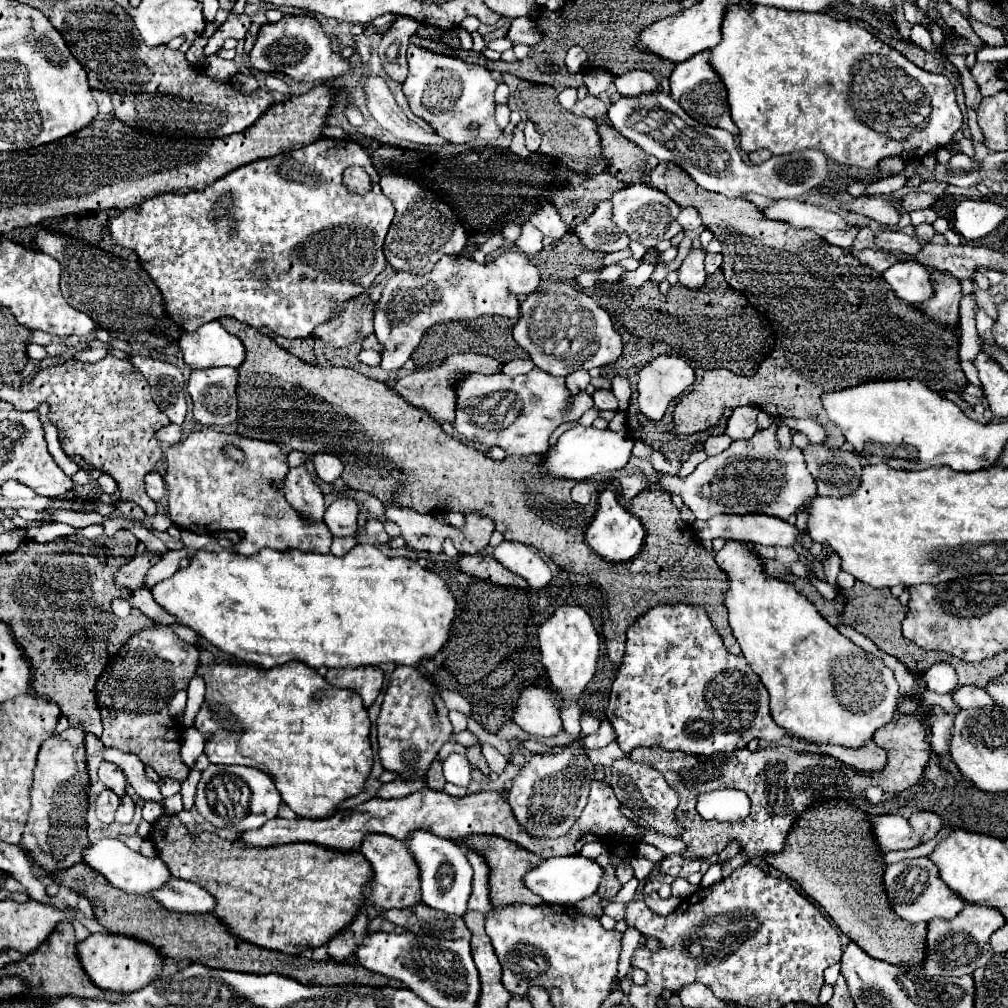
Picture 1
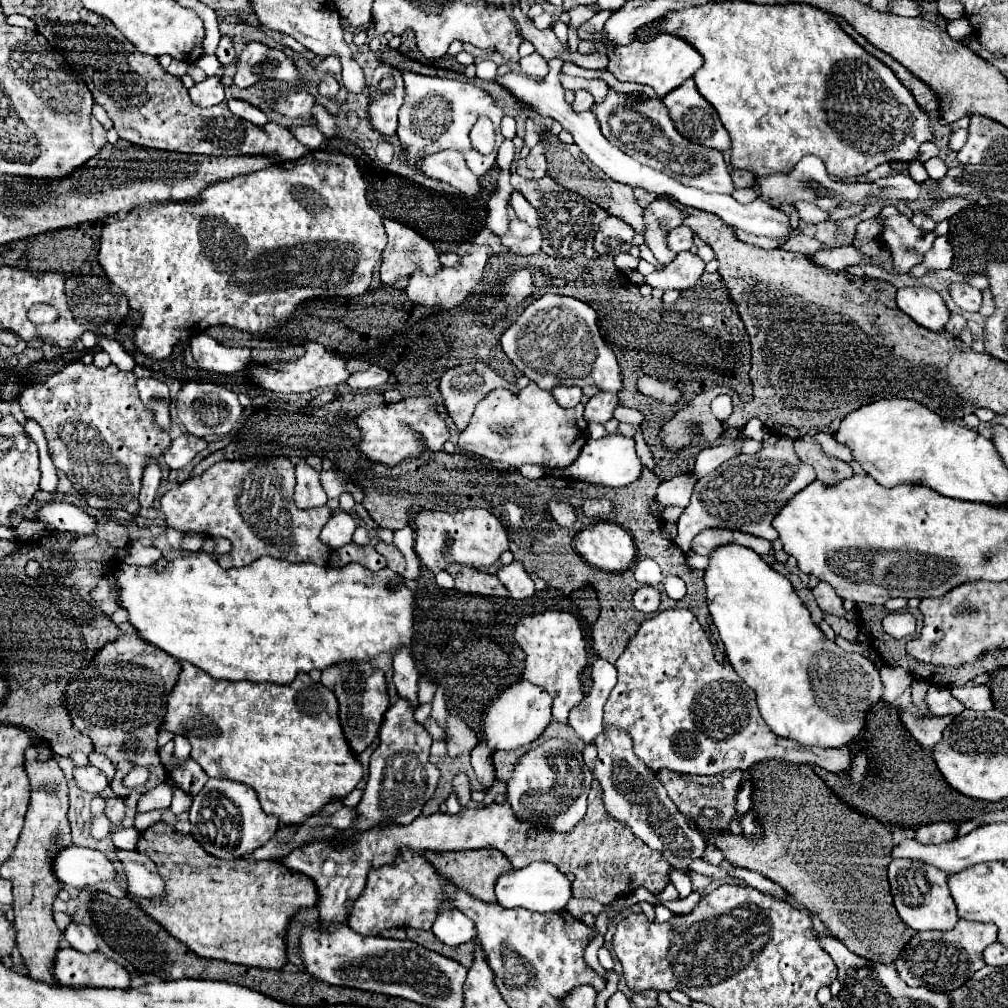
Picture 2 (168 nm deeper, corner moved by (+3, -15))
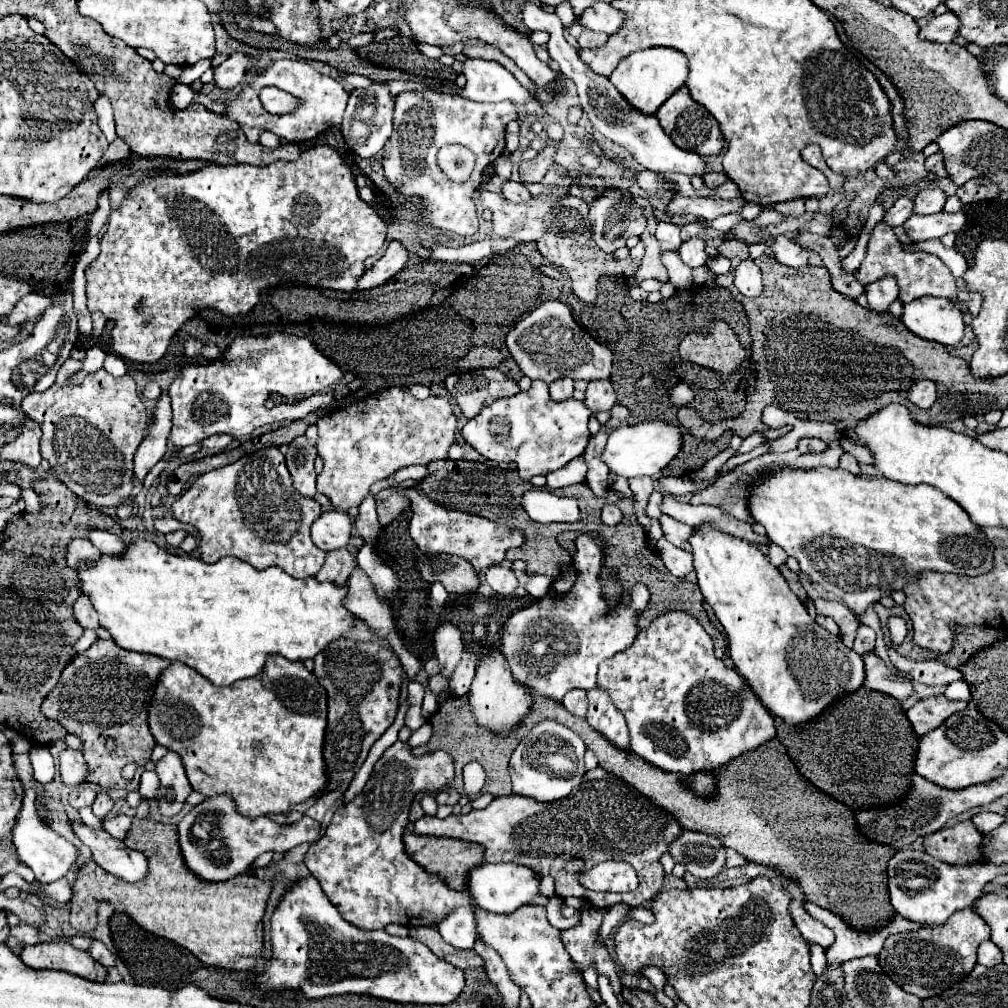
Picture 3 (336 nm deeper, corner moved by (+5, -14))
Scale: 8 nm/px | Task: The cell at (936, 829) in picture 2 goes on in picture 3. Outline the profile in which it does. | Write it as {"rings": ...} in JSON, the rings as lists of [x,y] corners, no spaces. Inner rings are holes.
{"rings":[[[971,820],[957,822],[951,828],[933,832],[925,836],[925,852],[947,864],[981,864],[985,856],[981,854],[983,834],[975,828]]]}

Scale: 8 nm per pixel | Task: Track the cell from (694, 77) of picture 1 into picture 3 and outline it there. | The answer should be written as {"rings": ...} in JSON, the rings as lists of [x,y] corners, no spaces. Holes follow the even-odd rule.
{"rings":[[[679,88],[669,100],[663,102],[663,106],[659,108],[659,112],[655,114],[661,128],[665,130],[665,134],[669,134],[669,138],[673,140],[675,146],[679,146],[681,150],[689,150],[701,156],[715,156],[721,152],[725,140],[723,134],[717,126],[717,120],[697,102],[693,102],[693,98],[689,98],[689,92],[683,88]]]}

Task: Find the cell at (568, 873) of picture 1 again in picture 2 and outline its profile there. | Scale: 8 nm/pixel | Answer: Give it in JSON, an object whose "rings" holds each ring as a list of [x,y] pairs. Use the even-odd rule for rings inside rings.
{"rings":[[[539,861],[539,863],[531,863],[529,867],[517,869],[513,873],[501,875],[497,885],[495,885],[495,893],[497,893],[497,903],[505,909],[515,909],[515,907],[523,907],[529,911],[537,911],[537,913],[557,913],[563,911],[569,903],[569,899],[573,899],[573,889],[571,889],[571,881],[567,879],[565,873],[561,873],[555,865]]]}

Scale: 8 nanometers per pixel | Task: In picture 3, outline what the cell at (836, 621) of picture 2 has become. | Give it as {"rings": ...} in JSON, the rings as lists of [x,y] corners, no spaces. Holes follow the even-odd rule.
{"rings":[[[875,654],[865,656],[865,686],[877,692],[885,692],[897,700],[913,696],[913,686],[907,678],[889,672],[885,662]]]}

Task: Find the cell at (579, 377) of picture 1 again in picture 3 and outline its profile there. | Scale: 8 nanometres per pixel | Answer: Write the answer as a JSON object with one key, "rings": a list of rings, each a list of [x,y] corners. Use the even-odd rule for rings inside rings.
{"rings":[[[559,378],[553,384],[549,384],[549,390],[551,390],[553,400],[557,400],[557,402],[567,400],[573,394],[573,380],[571,378]]]}

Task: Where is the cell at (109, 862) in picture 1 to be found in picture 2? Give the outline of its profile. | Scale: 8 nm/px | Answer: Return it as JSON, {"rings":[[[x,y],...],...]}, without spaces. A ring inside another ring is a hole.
{"rings":[[[71,845],[55,857],[55,877],[63,885],[93,887],[101,881],[117,881],[117,871],[105,853]]]}

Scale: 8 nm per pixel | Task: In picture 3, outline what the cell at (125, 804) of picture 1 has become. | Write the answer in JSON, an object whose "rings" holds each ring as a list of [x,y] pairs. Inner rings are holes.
{"rings":[[[99,790],[99,792],[97,792],[97,798],[95,798],[95,802],[93,802],[93,814],[95,814],[99,820],[103,820],[103,818],[111,812],[111,808],[113,808],[113,800],[109,798],[107,790]]]}

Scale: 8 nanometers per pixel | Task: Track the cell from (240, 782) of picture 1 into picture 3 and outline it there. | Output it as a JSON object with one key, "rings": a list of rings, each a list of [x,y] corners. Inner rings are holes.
{"rings":[[[207,798],[203,804],[195,806],[177,824],[179,848],[183,862],[191,874],[205,882],[223,882],[237,874],[249,870],[251,862],[263,852],[287,852],[301,842],[313,842],[319,838],[319,822],[311,818],[301,818],[295,826],[281,826],[271,822],[267,816],[247,818],[233,810],[229,798]]]}

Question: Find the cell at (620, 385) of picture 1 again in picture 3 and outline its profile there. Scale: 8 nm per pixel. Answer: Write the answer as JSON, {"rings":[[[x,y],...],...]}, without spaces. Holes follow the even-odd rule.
{"rings":[[[549,300],[539,304],[533,312],[529,312],[515,328],[507,334],[507,348],[521,372],[531,380],[543,380],[547,384],[557,378],[573,378],[573,380],[601,380],[611,376],[613,354],[607,346],[595,342],[575,320],[563,302]]]}

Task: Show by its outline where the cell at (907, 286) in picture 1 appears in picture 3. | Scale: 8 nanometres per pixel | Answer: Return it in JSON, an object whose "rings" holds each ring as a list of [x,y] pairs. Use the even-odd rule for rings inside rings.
{"rings":[[[921,296],[903,306],[903,324],[923,340],[957,346],[963,340],[963,316],[949,298]]]}

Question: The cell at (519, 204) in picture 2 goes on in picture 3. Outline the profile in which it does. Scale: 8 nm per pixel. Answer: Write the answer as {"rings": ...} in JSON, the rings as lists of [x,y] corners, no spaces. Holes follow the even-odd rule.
{"rings":[[[507,180],[503,184],[503,190],[501,192],[511,202],[523,202],[525,198],[529,198],[529,190],[521,182],[513,182],[513,180]]]}

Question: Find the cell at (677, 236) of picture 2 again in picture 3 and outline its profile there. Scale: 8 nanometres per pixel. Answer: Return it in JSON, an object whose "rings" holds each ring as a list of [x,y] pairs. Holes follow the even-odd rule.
{"rings":[[[659,222],[657,232],[655,232],[659,244],[663,250],[679,250],[681,246],[681,236],[679,236],[679,226],[669,224],[669,222]]]}

